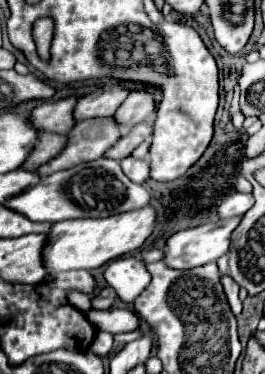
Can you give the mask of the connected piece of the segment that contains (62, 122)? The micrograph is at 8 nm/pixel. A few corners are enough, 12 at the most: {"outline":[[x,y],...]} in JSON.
{"outline":[[76,97],[46,101],[30,111],[36,131],[68,133]]}

